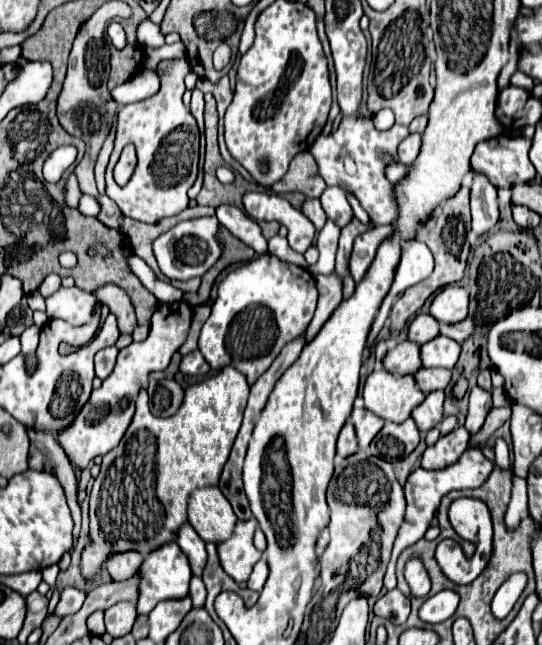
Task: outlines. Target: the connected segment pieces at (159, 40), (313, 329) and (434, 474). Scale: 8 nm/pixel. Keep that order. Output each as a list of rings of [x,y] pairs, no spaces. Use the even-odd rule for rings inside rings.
[[[150,19],[144,21],[144,25],[140,25],[138,29],[138,41],[140,45],[146,45],[146,47],[162,47],[164,45],[164,33],[160,31],[160,27],[156,23],[152,23]]]
[[[336,273],[316,277],[316,283],[318,283],[320,297],[318,297],[318,307],[316,307],[314,319],[306,329],[306,343],[310,343],[318,335],[322,325],[330,319],[330,315],[342,301],[342,285],[340,285],[340,279],[336,277]]]
[[[466,449],[466,451],[460,455],[460,459],[458,459],[456,463],[452,463],[452,465],[448,465],[448,467],[444,467],[444,469],[432,471],[432,469],[422,469],[422,467],[418,467],[416,471],[410,473],[410,477],[408,477],[408,481],[406,481],[406,485],[404,485],[406,503],[408,503],[408,507],[406,507],[406,517],[404,517],[404,525],[400,527],[400,533],[398,533],[398,537],[396,537],[394,551],[392,551],[392,559],[390,559],[386,577],[384,577],[384,579],[386,579],[386,581],[384,581],[384,583],[386,583],[384,587],[386,587],[387,590],[392,590],[397,586],[396,559],[398,559],[398,555],[400,555],[406,547],[414,545],[418,539],[424,537],[426,529],[430,527],[432,517],[436,515],[436,511],[438,511],[438,507],[440,507],[440,499],[442,499],[444,495],[448,495],[450,491],[456,491],[456,489],[479,488],[488,479],[493,469],[494,463],[488,461],[486,457],[482,457],[482,451],[480,451],[480,449]]]

